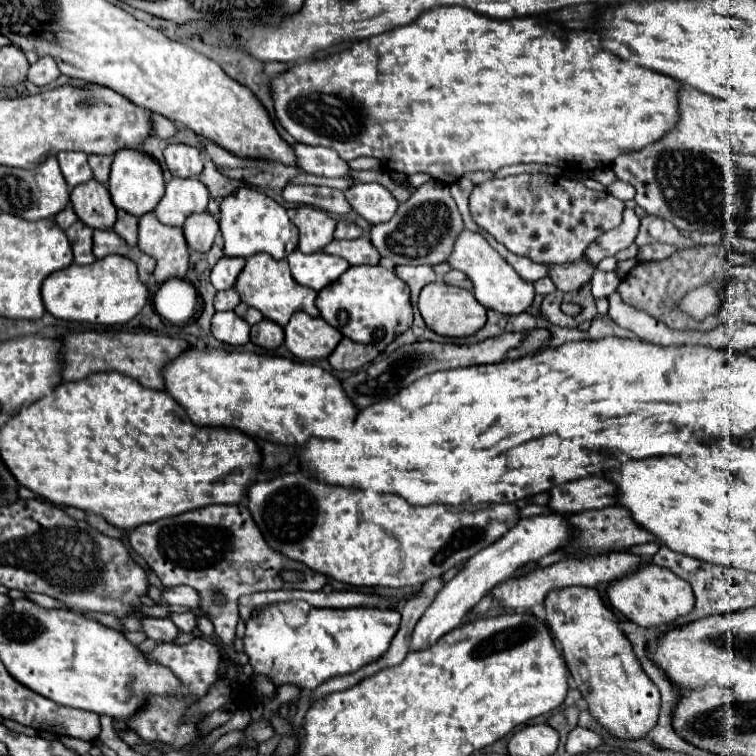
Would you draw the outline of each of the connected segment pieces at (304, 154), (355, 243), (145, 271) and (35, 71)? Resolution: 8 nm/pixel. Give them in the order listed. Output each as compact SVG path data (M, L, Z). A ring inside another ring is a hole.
M301 143L293 145L295 157L299 159L299 167L305 173L313 173L319 177L347 177L349 165L335 155L335 151L325 147L307 147Z
M359 237L359 239L333 239L327 247L323 247L325 253L329 255L337 255L337 257L343 257L347 259L351 265L373 265L373 263L379 263L379 255L377 251L371 247L371 241L367 237Z
M139 251L139 277L141 277L143 283L149 283L153 269L155 269L155 259Z
M41 57L37 63L33 63L29 67L29 73L27 73L27 79L35 85L49 85L53 83L57 77L59 77L59 69L55 67L55 61L51 57Z

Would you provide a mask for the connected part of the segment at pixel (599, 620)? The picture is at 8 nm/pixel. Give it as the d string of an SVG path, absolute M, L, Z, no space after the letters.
M565 587L555 589L545 599L547 625L561 643L565 663L577 683L581 697L589 705L593 719L621 741L647 737L657 725L661 699L655 683L643 673L631 643L623 635L611 609L601 601L597 589Z

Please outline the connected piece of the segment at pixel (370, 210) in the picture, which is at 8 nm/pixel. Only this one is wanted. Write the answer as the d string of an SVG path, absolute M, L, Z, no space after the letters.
M355 183L345 191L345 199L371 225L389 221L397 211L397 199L379 183Z

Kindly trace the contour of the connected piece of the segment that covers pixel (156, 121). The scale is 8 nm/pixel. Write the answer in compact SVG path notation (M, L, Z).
M153 113L153 115L151 115L151 131L153 131L155 135L159 135L159 137L171 137L171 135L177 131L177 127L175 127L175 123L169 121L167 117Z

